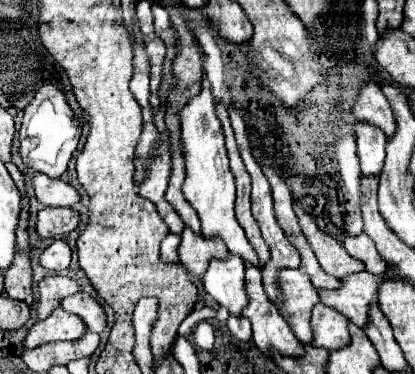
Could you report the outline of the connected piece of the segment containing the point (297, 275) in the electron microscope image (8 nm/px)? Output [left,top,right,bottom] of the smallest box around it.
[278,270,320,344]

